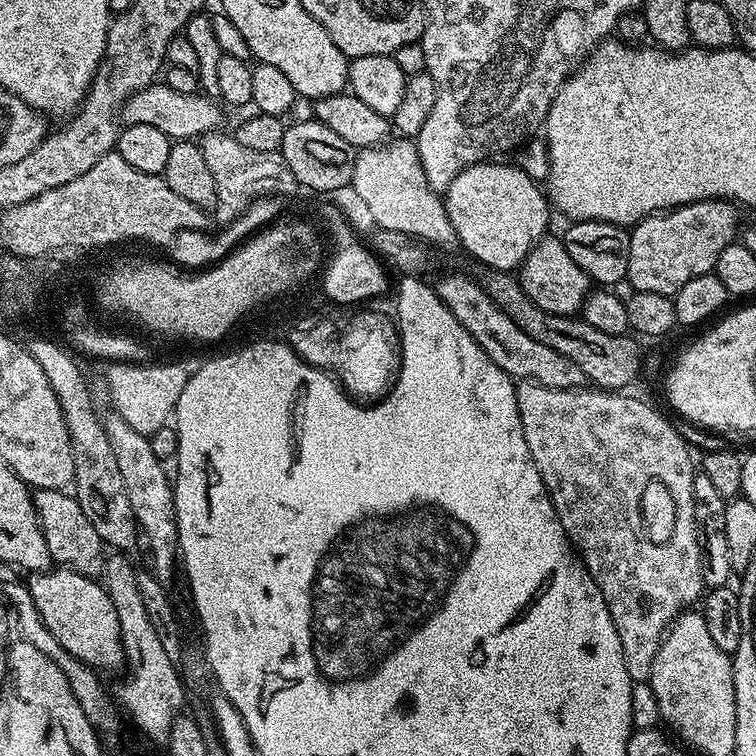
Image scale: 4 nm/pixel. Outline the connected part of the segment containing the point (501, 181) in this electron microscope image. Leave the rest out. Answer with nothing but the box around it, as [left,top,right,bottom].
[443,162,550,273]

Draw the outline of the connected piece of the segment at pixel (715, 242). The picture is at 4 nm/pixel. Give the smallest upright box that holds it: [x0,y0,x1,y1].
[626,200,742,297]

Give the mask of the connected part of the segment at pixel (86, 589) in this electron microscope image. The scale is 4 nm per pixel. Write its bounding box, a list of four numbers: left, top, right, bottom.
[26,566,124,670]

